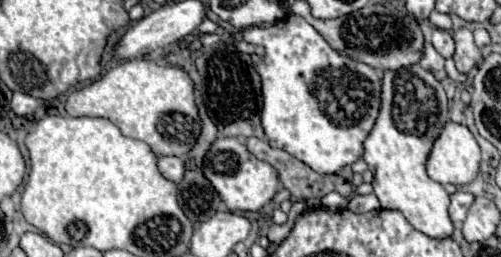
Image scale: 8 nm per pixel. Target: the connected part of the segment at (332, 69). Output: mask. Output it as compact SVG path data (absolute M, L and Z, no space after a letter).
M286 16L268 28L250 26L242 34L246 42L264 46L264 56L252 54L252 66L262 78L264 106L260 118L268 142L274 148L286 150L320 174L336 174L344 166L354 164L364 152L362 142L370 134L380 110L380 74L368 64L340 56L300 16Z

